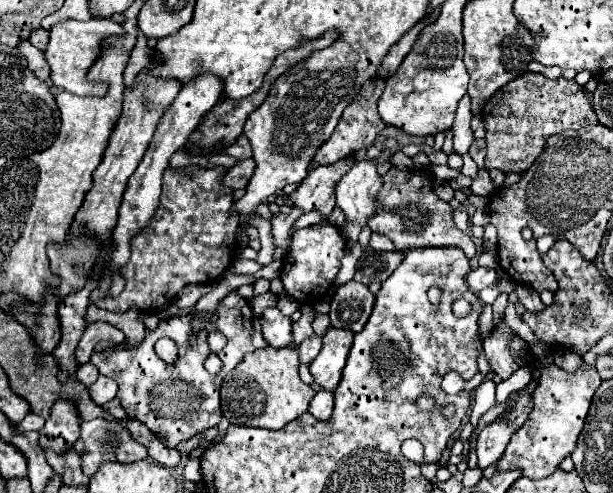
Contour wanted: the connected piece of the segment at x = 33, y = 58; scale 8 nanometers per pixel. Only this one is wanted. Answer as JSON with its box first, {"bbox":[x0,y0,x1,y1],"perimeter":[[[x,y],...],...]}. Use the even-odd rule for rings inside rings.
{"bbox":[16,40,56,92],"perimeter":[[[28,40],[18,42],[18,46],[16,46],[16,48],[18,48],[18,52],[26,58],[28,68],[30,68],[38,78],[48,80],[48,84],[50,84],[50,88],[52,88],[52,92],[54,92],[56,88],[54,88],[54,84],[50,82],[50,68],[48,68],[48,62],[46,62],[44,54],[42,54],[38,48],[34,48]]]}

